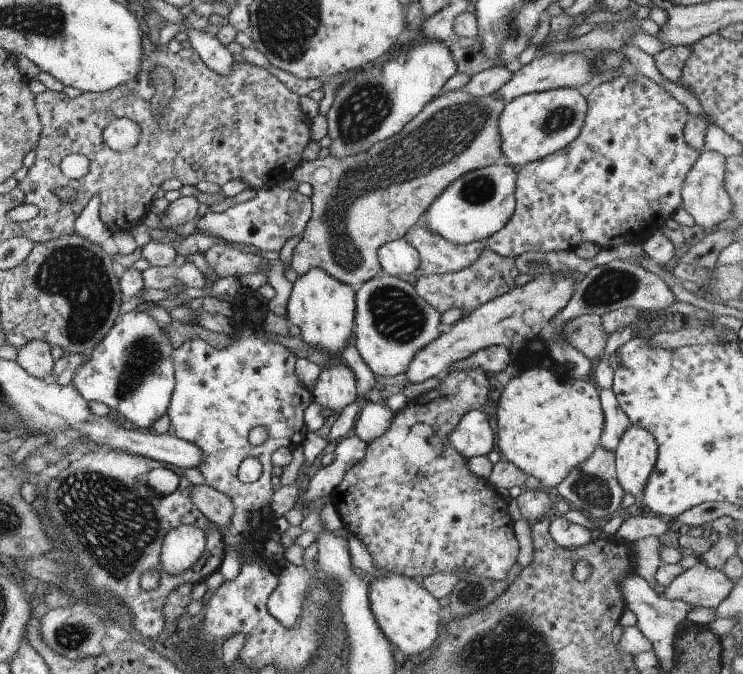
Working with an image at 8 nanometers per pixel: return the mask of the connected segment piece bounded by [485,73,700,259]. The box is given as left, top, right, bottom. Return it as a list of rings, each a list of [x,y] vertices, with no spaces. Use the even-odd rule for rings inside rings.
[[[634,73],[629,76],[619,74],[619,76],[613,77],[611,80],[601,82],[587,94],[586,98],[587,112],[585,112],[585,120],[577,138],[567,144],[565,148],[556,150],[535,162],[524,164],[517,169],[515,190],[513,190],[513,198],[515,198],[513,214],[511,214],[511,218],[507,220],[501,230],[494,232],[489,238],[485,239],[486,248],[492,250],[495,254],[513,259],[515,256],[523,254],[523,252],[559,252],[559,250],[565,250],[565,248],[574,251],[581,244],[593,244],[599,249],[613,248],[614,246],[619,246],[619,244],[636,244],[637,242],[643,242],[646,238],[659,231],[661,226],[665,224],[665,220],[670,218],[677,208],[681,207],[681,183],[700,153],[699,150],[693,150],[691,146],[687,146],[683,140],[682,130],[689,116],[685,106],[681,102],[677,102],[661,86],[641,73]]]

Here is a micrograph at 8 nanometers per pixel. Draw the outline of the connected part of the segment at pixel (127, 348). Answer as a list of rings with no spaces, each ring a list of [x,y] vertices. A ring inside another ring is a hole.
[[[129,310],[119,322],[111,325],[105,338],[84,357],[72,374],[73,386],[86,402],[105,404],[122,420],[141,430],[149,428],[166,413],[175,386],[175,375],[169,342],[164,325],[156,322],[145,310]]]

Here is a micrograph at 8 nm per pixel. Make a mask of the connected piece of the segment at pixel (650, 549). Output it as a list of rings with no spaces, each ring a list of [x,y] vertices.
[[[647,536],[647,538],[635,540],[632,543],[632,548],[635,551],[634,556],[636,558],[634,572],[639,575],[639,577],[642,577],[649,586],[651,584],[655,587],[654,592],[656,596],[659,597],[661,596],[661,592],[667,588],[667,586],[658,584],[653,577],[657,568],[663,564],[658,556],[660,542],[658,538]]]

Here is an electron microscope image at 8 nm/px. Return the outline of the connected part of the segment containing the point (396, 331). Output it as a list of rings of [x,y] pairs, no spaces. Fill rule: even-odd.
[[[380,275],[362,282],[354,291],[355,297],[355,316],[354,316],[354,333],[355,333],[355,350],[359,357],[373,374],[373,376],[395,376],[402,372],[407,372],[409,362],[421,350],[423,346],[429,346],[439,332],[437,326],[441,313],[437,312],[433,306],[429,306],[414,289],[413,281],[391,275]]]

